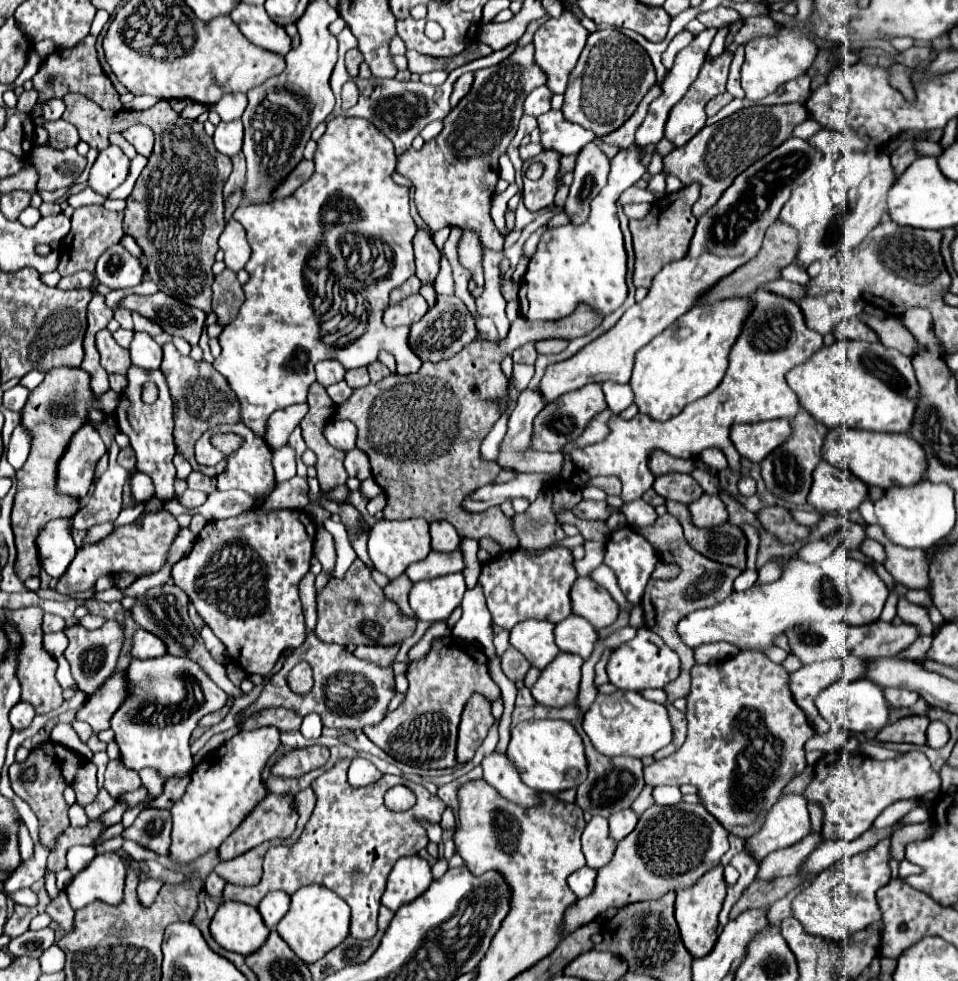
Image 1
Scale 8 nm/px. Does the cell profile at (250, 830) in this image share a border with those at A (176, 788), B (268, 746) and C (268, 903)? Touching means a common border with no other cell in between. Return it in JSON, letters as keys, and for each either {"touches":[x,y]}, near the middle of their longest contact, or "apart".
{"A":"apart","B":{"touches":[242,821]},"C":"apart"}

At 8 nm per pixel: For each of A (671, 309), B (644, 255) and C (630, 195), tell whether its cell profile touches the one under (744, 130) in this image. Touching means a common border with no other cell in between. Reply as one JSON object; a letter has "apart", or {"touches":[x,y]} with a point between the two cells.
{"A":{"touches":[740,173]},"B":{"touches":[696,199]},"C":"apart"}

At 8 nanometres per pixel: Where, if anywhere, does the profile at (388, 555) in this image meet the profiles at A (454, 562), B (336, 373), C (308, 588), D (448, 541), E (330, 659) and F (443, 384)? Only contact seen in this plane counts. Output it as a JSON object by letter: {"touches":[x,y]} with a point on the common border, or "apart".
{"A":{"touches":[417,561]},"B":"apart","C":"apart","D":{"touches":[430,536]},"E":"apart","F":{"touches":[407,519]}}

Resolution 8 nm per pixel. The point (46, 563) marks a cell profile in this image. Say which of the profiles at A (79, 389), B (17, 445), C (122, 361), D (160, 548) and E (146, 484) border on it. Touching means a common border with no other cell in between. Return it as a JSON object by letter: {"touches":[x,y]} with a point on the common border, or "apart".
{"A":{"touches":[37,536]},"B":"apart","C":"apart","D":{"touches":[70,563]},"E":"apart"}

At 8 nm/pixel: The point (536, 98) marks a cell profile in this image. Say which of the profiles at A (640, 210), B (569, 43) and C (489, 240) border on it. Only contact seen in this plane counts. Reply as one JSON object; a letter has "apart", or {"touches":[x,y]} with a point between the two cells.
{"A":"apart","B":{"touches":[549,88]},"C":{"touches":[527,96]}}

